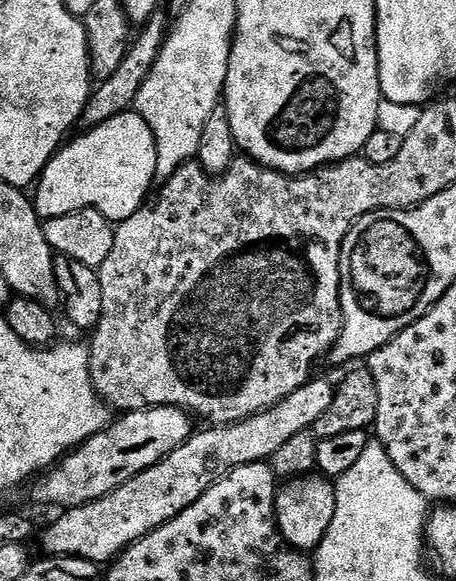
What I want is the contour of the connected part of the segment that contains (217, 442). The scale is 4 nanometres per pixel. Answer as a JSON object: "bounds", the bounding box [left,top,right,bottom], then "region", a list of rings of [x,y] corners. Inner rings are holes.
{"bounds":[38,376,336,563],"region":[[[313,376],[294,395],[286,395],[282,403],[270,407],[245,421],[233,425],[204,427],[204,430],[189,437],[182,447],[170,451],[154,467],[134,475],[122,487],[102,495],[102,499],[86,503],[82,507],[65,509],[57,521],[41,532],[38,542],[48,557],[80,557],[84,561],[111,563],[124,550],[150,531],[173,521],[186,507],[198,503],[214,483],[218,483],[231,469],[250,463],[267,462],[294,435],[307,433],[318,419],[334,403],[336,385]],[[200,433],[200,434],[199,434]],[[44,533],[44,534],[43,534]],[[104,561],[104,562],[103,562]]]}

